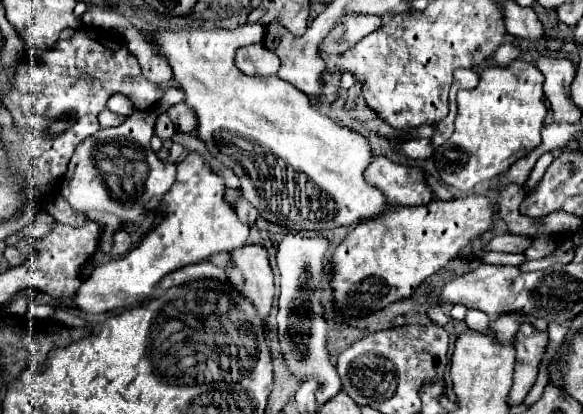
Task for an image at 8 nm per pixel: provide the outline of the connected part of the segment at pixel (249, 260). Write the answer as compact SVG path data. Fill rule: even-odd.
M250 244L232 252L234 268L226 270L230 286L244 294L256 308L262 322L268 320L272 298L274 298L274 274L268 264L264 246Z

